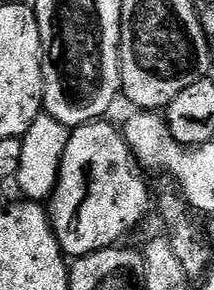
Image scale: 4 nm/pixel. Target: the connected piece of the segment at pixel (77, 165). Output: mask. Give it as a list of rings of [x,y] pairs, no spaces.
[[[106,119],[95,120],[74,129],[68,135],[65,154],[61,158],[59,177],[49,201],[49,215],[51,229],[55,231],[57,242],[67,258],[88,256],[97,250],[116,247],[122,241],[119,239],[129,235],[153,208],[153,192],[147,189],[148,177],[135,161],[122,131],[107,123]]]

